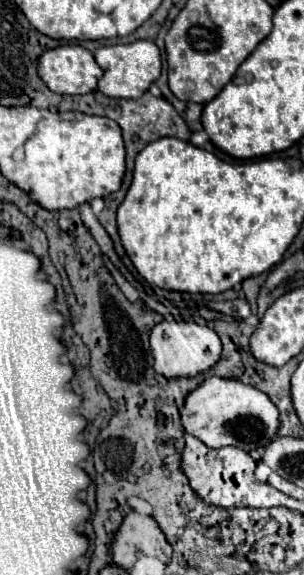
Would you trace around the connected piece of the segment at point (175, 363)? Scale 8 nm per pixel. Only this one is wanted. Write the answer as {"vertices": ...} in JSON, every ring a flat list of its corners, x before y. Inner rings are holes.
{"vertices":[[159,322,151,330,151,352,155,358,155,370,167,378,177,378,177,376,195,376,199,372,207,372,221,354,221,340,215,334,215,330,207,326,199,326,195,322,179,326,177,322]]}

